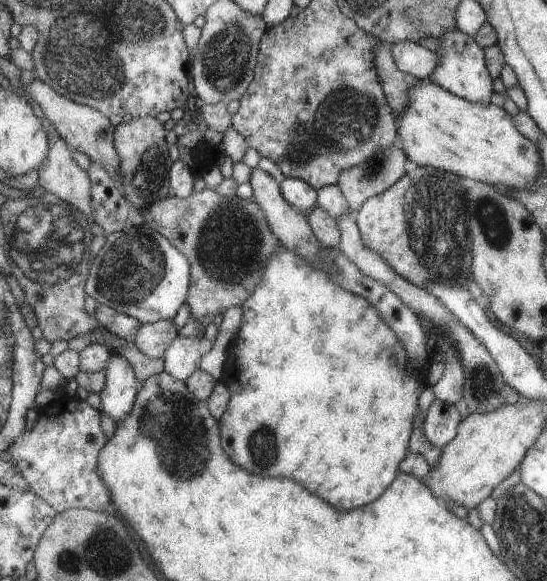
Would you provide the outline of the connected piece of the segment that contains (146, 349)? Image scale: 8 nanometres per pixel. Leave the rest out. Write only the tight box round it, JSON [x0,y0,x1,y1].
[135,320,179,358]

